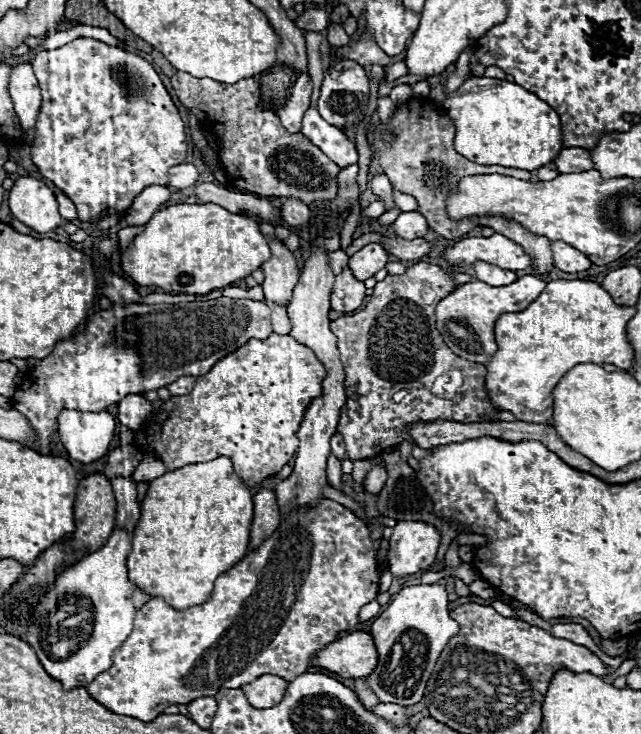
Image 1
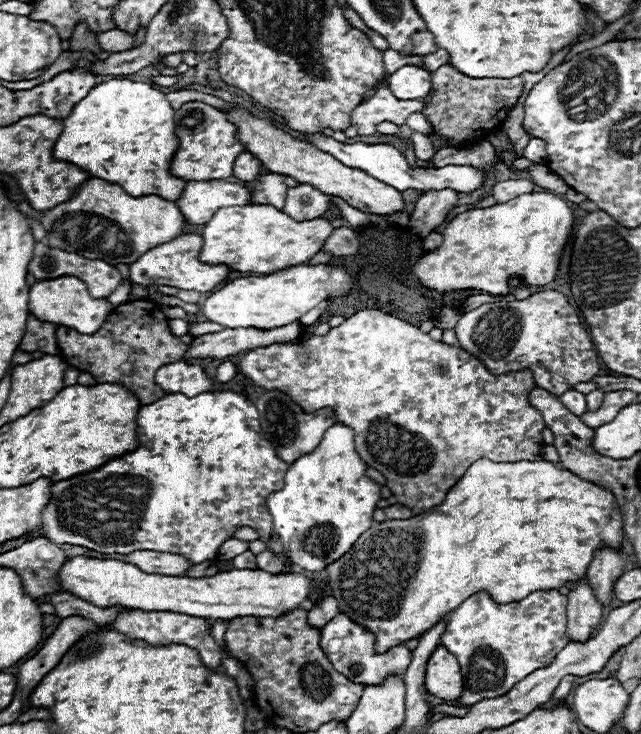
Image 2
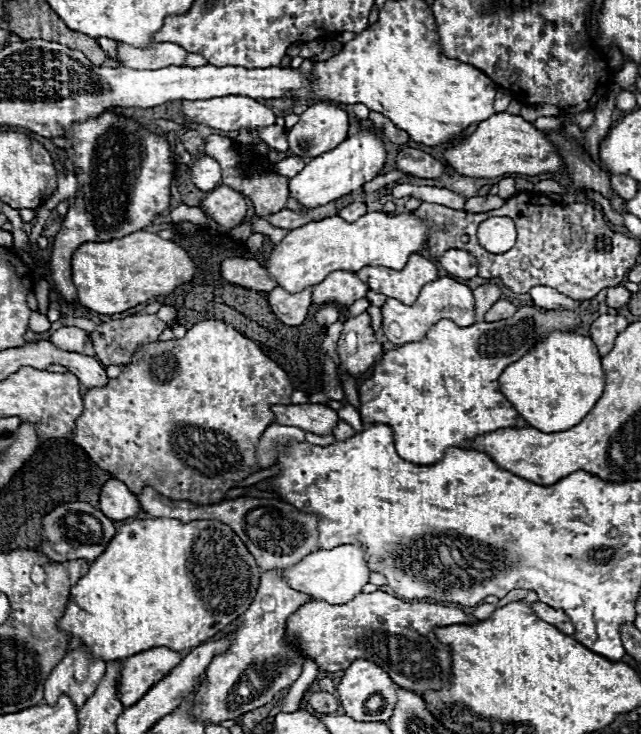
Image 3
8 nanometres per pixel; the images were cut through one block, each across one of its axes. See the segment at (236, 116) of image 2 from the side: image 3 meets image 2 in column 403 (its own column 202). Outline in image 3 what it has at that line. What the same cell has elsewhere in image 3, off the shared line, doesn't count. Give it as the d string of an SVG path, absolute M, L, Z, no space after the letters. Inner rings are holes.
M220 184L216 190L208 192L202 198L200 208L220 226L232 230L242 222L246 214L246 200L240 192L228 188L226 184Z

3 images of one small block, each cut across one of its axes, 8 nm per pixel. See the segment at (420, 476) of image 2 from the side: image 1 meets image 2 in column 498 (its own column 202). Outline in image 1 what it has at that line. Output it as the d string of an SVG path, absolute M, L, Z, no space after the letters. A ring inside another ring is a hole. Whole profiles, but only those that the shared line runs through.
M270 334L266 340L250 338L246 346L218 360L208 374L200 376L188 396L172 396L166 400L162 410L146 424L146 440L154 448L156 456L168 466L168 470L176 470L194 462L208 462L218 456L228 456L232 458L234 470L244 480L244 484L248 488L254 488L258 482L276 474L296 454L298 428L310 402L322 394L320 384L324 376L324 364L308 346L296 342L292 336Z

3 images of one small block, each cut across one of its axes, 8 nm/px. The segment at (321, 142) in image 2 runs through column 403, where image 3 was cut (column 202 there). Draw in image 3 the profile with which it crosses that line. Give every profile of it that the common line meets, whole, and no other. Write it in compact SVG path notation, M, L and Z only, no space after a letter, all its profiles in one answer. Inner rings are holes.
M200 154L194 160L194 164L190 166L190 176L192 176L192 182L196 184L198 190L208 192L208 190L214 190L220 184L222 170L220 170L220 166L214 158Z

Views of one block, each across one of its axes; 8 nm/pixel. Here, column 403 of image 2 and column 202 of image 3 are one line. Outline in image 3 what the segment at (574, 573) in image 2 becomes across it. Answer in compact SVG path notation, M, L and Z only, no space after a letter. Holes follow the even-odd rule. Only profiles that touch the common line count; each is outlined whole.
M170 518L126 520L104 554L90 564L88 574L72 586L70 600L76 604L66 606L64 616L58 620L58 628L70 638L78 638L92 658L104 662L124 660L160 646L174 652L192 650L222 632L248 610L258 590L260 574L262 570L244 542L222 522L192 520L182 524Z

